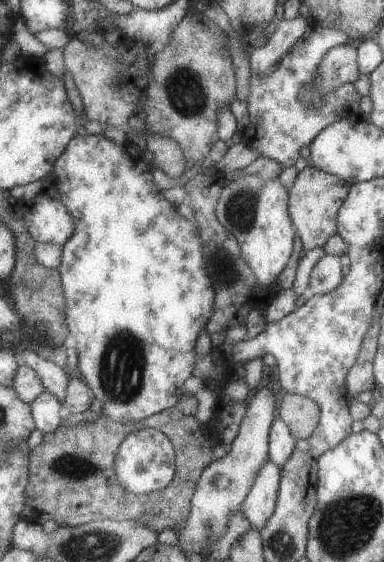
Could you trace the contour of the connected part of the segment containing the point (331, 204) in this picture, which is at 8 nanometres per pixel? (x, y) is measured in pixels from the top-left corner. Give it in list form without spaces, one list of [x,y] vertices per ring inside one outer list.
[[[311,164],[297,171],[294,183],[288,190],[287,210],[299,236],[302,248],[306,251],[322,247],[329,236],[336,234],[337,210],[347,196],[350,184],[338,176],[323,172]]]

